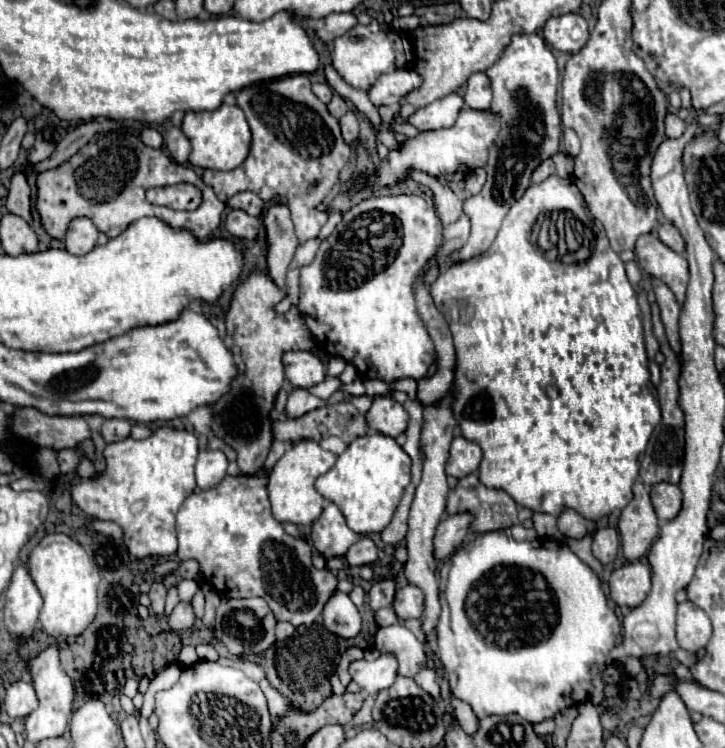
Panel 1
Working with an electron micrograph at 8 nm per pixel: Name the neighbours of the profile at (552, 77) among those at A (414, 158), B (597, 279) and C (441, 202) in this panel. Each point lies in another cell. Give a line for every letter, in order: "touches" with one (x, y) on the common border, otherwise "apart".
A: touches (496, 138)
B: touches (497, 231)
C: touches (462, 205)

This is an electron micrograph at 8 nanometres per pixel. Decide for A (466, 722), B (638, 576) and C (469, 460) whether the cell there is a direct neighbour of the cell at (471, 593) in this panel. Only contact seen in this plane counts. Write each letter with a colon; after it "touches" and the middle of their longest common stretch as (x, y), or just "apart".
A: touches (466, 703)
B: touches (607, 596)
C: apart

